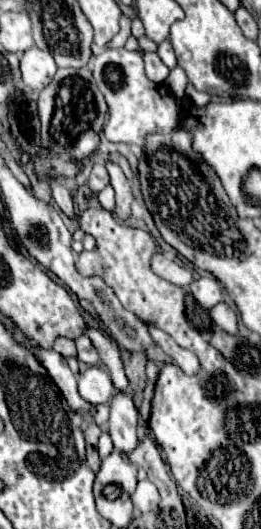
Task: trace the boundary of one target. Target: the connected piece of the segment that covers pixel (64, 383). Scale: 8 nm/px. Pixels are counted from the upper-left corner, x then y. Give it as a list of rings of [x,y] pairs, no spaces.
[[[33,350],[39,358],[39,362],[47,368],[47,372],[51,374],[51,378],[55,380],[55,384],[59,386],[61,394],[65,396],[65,400],[69,402],[71,410],[75,412],[87,412],[87,414],[93,414],[95,412],[95,406],[85,402],[79,392],[77,392],[77,378],[75,374],[69,370],[67,366],[67,360],[61,358],[61,354],[57,354],[55,350]]]

